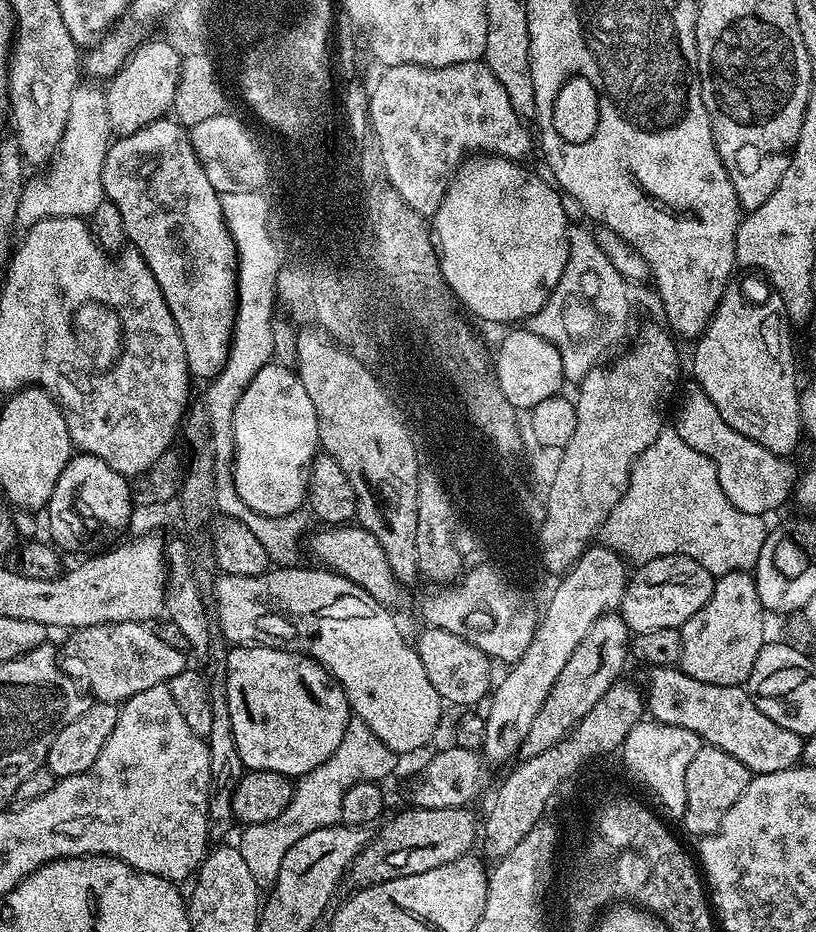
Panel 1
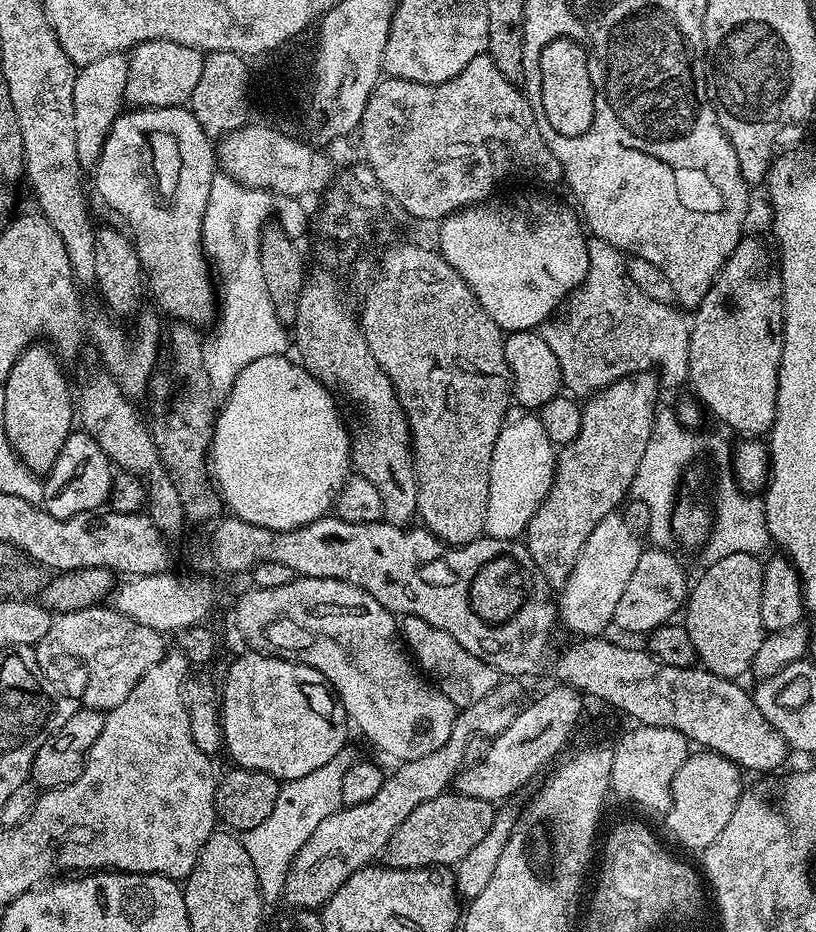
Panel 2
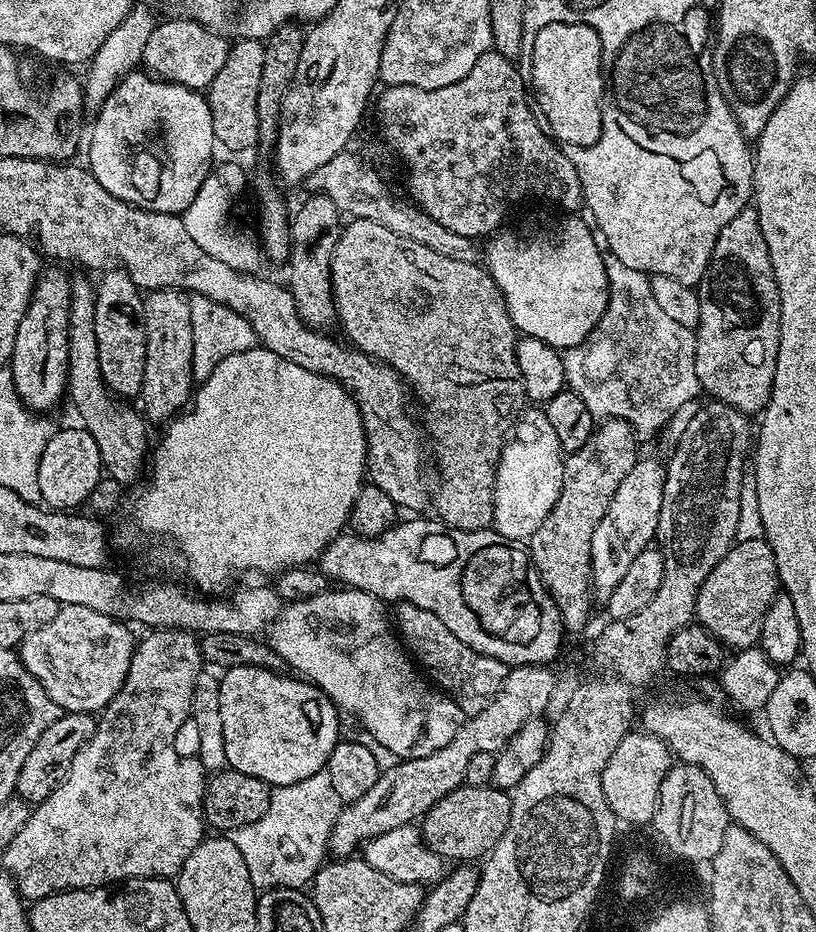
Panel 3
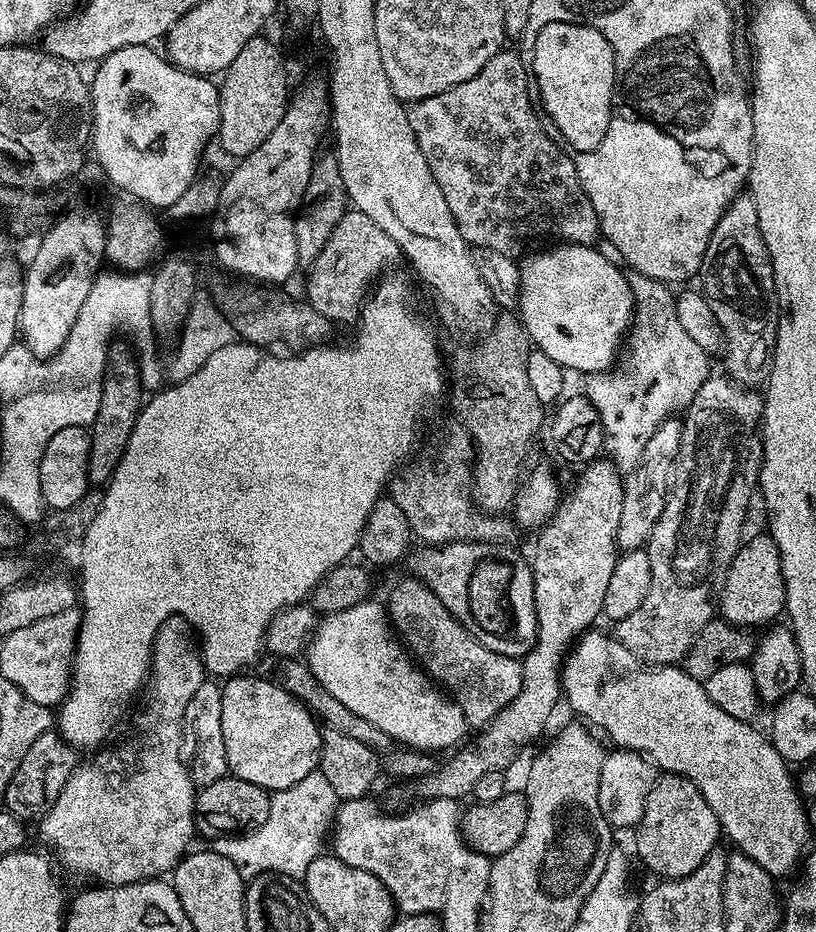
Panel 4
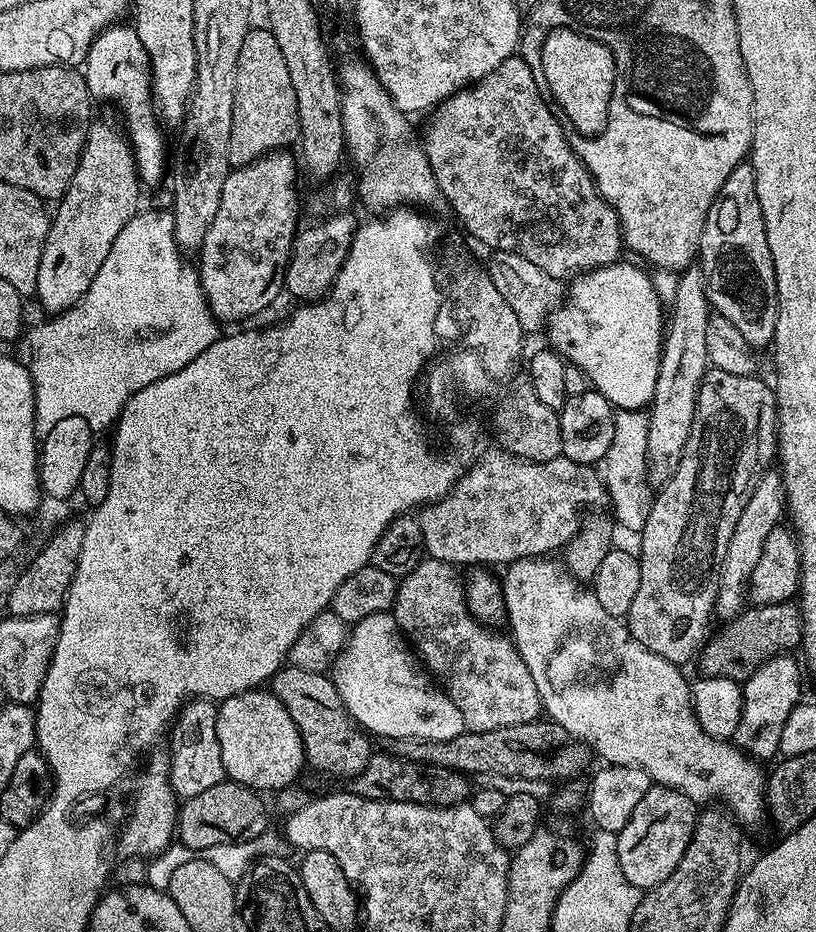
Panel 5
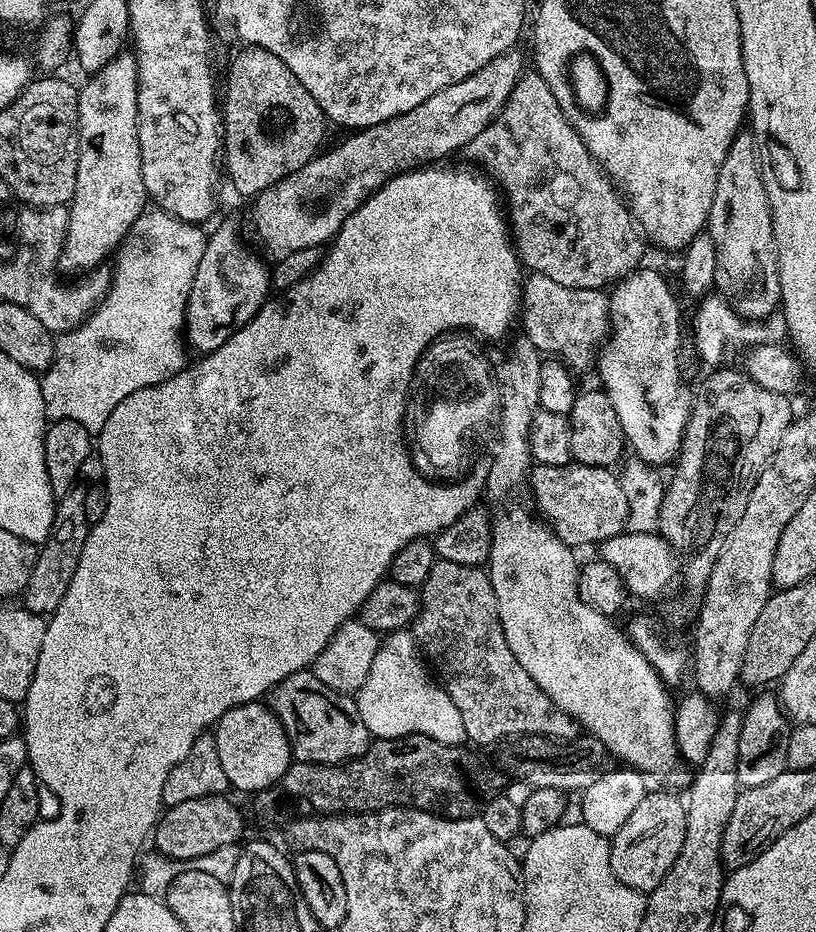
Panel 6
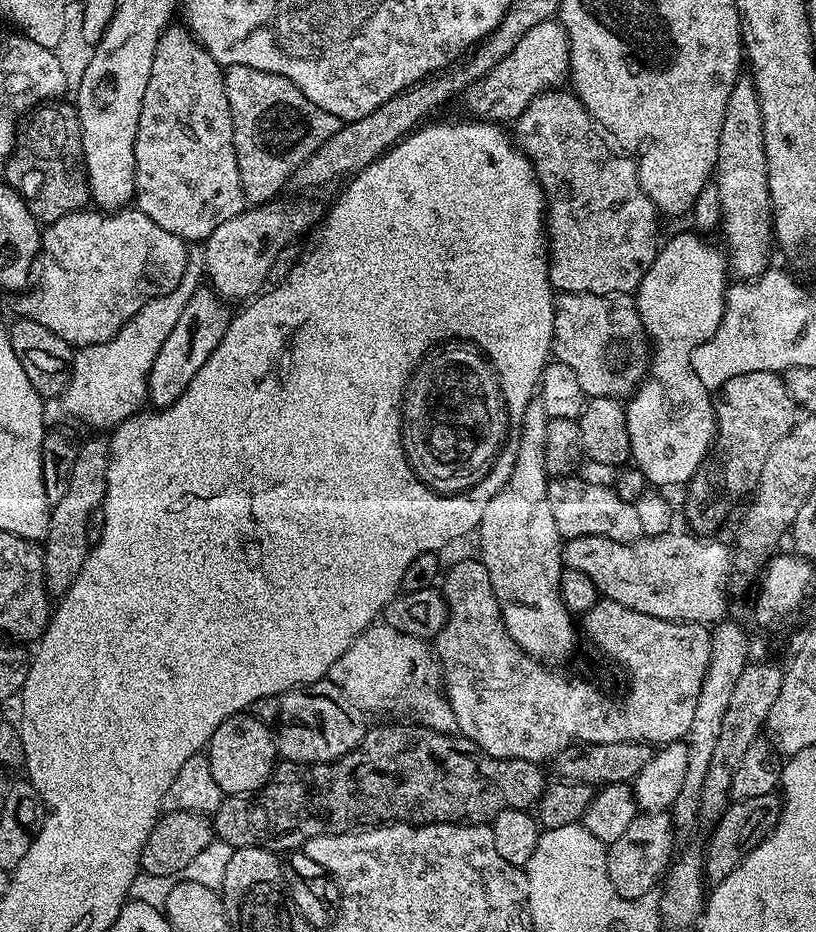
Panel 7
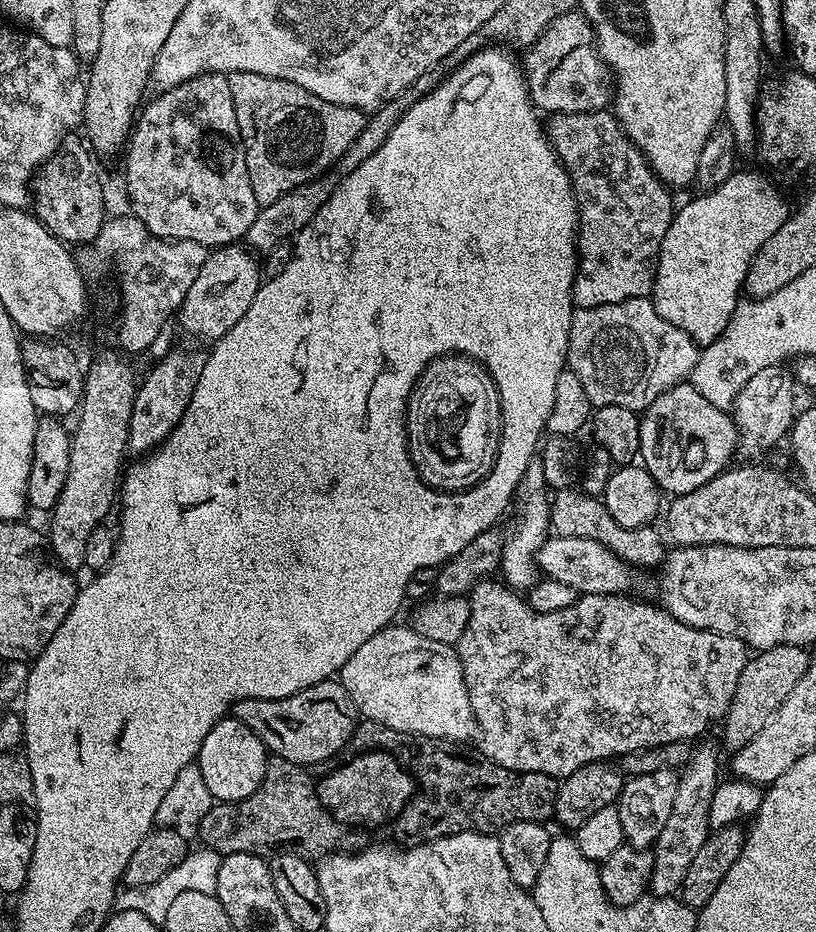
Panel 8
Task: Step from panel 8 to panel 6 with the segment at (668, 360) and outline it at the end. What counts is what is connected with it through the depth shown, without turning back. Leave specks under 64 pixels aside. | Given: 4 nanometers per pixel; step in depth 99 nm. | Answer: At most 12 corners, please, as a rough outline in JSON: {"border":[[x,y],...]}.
{"border":[[522,284],[523,335],[573,369],[610,336],[609,293]]}

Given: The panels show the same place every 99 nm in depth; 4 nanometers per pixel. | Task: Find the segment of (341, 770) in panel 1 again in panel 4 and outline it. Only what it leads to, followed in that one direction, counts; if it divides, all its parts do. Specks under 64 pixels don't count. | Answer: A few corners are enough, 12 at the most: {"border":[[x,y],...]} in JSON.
{"border":[[311,772],[271,793],[266,822],[217,836],[244,881],[302,878],[339,796]]}

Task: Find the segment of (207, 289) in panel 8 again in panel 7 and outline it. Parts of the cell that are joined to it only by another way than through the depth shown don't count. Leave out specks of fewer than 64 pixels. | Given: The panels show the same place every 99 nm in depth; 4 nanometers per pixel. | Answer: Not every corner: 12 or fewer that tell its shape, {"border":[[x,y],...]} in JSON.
{"border":[[308,198],[245,207],[203,241],[225,302],[265,287],[282,248],[317,223]]}

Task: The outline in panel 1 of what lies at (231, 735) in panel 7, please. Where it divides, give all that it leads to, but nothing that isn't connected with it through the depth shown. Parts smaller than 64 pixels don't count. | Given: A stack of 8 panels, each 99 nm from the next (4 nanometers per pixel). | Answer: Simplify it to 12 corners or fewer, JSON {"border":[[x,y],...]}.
{"border":[[279,646],[229,651],[245,769],[299,778],[337,750],[344,689]]}

